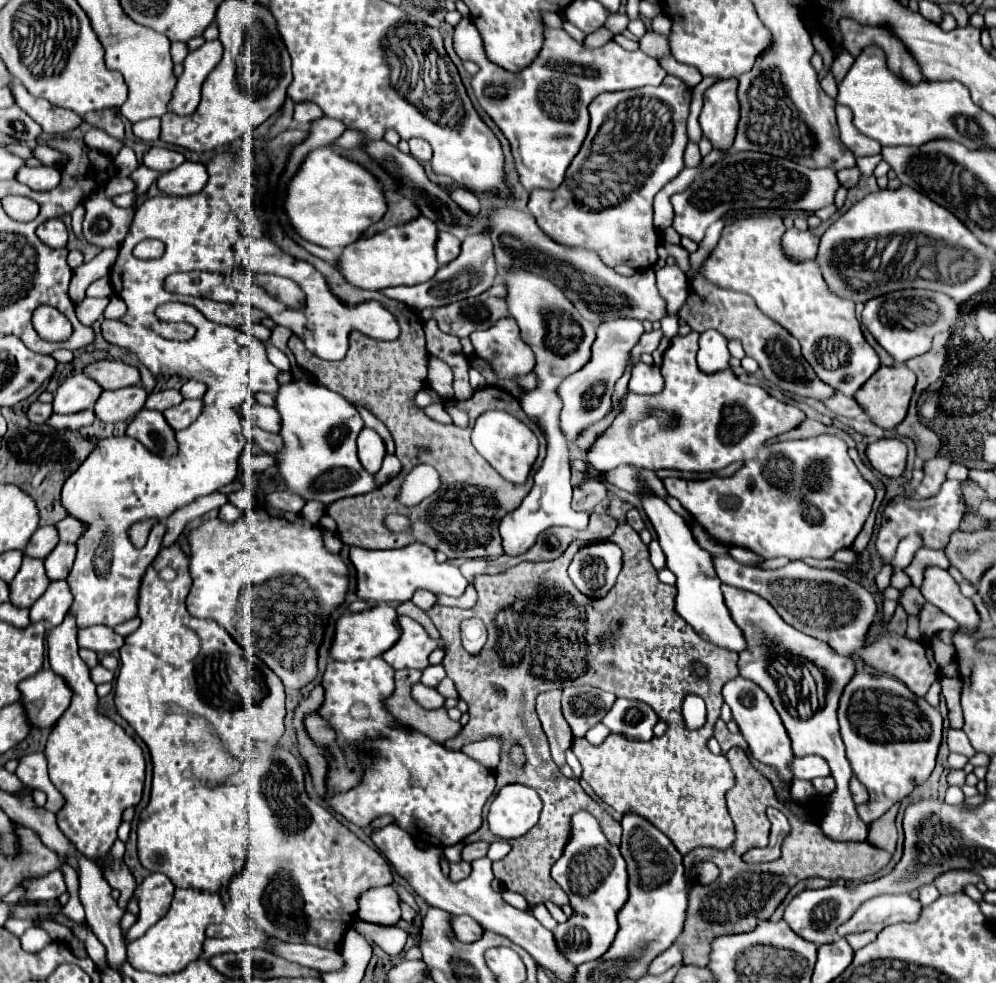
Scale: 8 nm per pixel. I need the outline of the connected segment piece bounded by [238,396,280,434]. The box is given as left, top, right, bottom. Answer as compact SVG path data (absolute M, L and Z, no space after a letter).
M252 396L238 408L238 412L242 412L250 422L254 422L258 428L266 430L266 432L280 432L280 414L276 408L268 408L258 404Z

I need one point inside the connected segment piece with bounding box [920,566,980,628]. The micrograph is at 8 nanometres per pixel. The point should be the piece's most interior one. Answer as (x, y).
(939, 588)

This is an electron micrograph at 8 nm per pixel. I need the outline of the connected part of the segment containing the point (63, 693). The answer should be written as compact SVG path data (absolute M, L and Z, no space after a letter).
M50 668L26 678L20 686L22 704L36 728L52 726L70 706L72 688Z

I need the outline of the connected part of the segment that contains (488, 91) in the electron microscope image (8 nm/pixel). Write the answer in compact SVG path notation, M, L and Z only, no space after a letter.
M462 18L462 22L454 28L454 50L462 60L472 60L480 66L480 72L472 78L472 90L480 106L486 110L486 114L496 122L496 126L502 130L502 134L508 138L512 152L522 162L514 162L518 170L520 184L530 192L534 188L558 188L562 184L562 178L566 174L566 168L578 154L586 132L588 132L588 104L602 92L616 92L619 90L632 90L640 86L658 86L666 70L650 56L642 54L640 50L628 52L616 42L608 42L598 50L588 50L582 44L576 44L574 38L570 38L566 32L558 32L556 28L546 26L546 42L538 54L538 58L520 74L510 74L502 70L500 66L494 66L492 62L486 62L484 50L482 50L482 38L476 30L476 26Z

